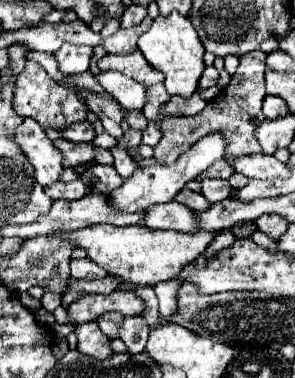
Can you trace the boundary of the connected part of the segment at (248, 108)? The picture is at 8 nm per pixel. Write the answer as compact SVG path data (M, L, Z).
M263 52L243 56L231 82L219 92L219 96L215 100L209 102L209 106L205 106L195 116L171 116L171 118L163 120L163 138L153 148L153 158L159 164L173 164L183 152L189 150L189 146L193 146L203 136L215 134L215 132L221 134L227 142L223 158L229 162L229 166L233 166L233 160L237 160L239 156L263 154L263 148L261 148L259 140L255 138L257 126L265 120L265 116L261 112L261 104L265 98L263 72L265 72L265 54Z

